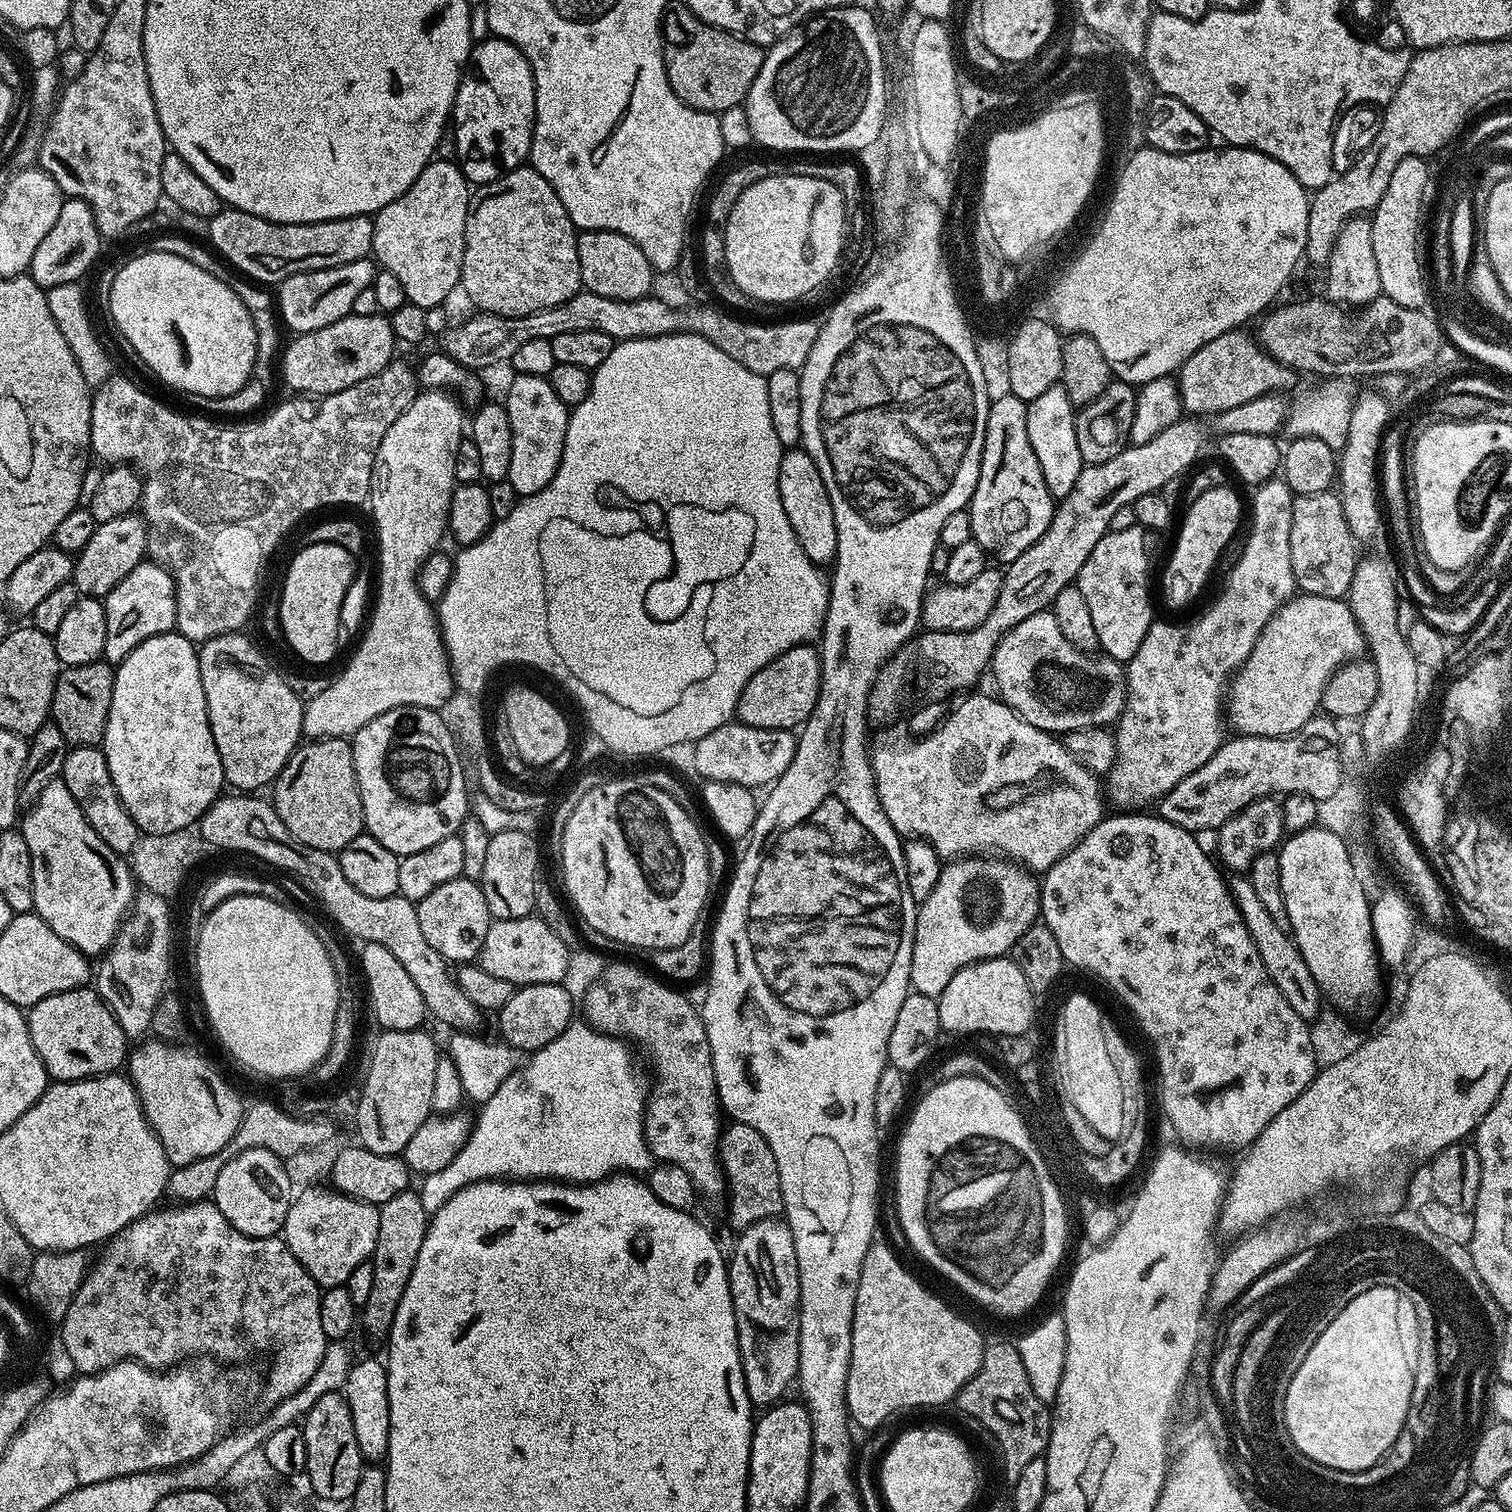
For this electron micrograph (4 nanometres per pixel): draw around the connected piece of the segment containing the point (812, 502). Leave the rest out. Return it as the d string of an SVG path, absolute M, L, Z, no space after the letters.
M797 446L785 451L778 466L778 494L782 494L782 510L790 518L790 526L798 538L798 546L810 558L813 564L824 566L824 563L835 561L838 550L838 530L834 526L834 510L830 506L830 494L826 494L826 482L814 466L814 458Z

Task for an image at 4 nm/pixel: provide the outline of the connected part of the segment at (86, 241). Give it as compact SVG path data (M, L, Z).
M65 199L62 210L58 210L58 222L54 222L46 238L42 238L38 250L34 250L30 269L32 281L45 290L83 281L83 276L100 256L100 243L102 237L88 203L84 200Z

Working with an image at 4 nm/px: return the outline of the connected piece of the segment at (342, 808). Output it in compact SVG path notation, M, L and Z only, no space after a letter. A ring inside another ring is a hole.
M329 736L301 743L276 777L275 788L274 805L279 818L306 846L339 854L365 831L354 754L347 739Z

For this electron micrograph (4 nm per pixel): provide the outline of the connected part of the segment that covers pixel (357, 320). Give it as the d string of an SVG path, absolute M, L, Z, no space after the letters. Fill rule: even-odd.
M384 314L347 316L330 326L322 326L322 330L301 332L291 339L283 349L278 372L296 391L293 393L307 394L312 398L323 398L338 390L346 390L378 374L387 364L393 363L395 356L392 355L398 349L394 330Z

